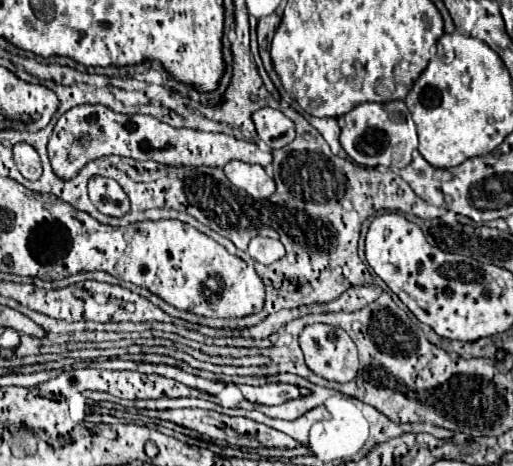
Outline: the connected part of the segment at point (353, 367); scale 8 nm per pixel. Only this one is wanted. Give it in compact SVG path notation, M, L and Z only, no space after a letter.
M307 325L299 337L299 343L305 353L305 363L315 375L321 375L327 381L337 383L347 383L357 375L359 369L357 347L343 329L333 325Z

